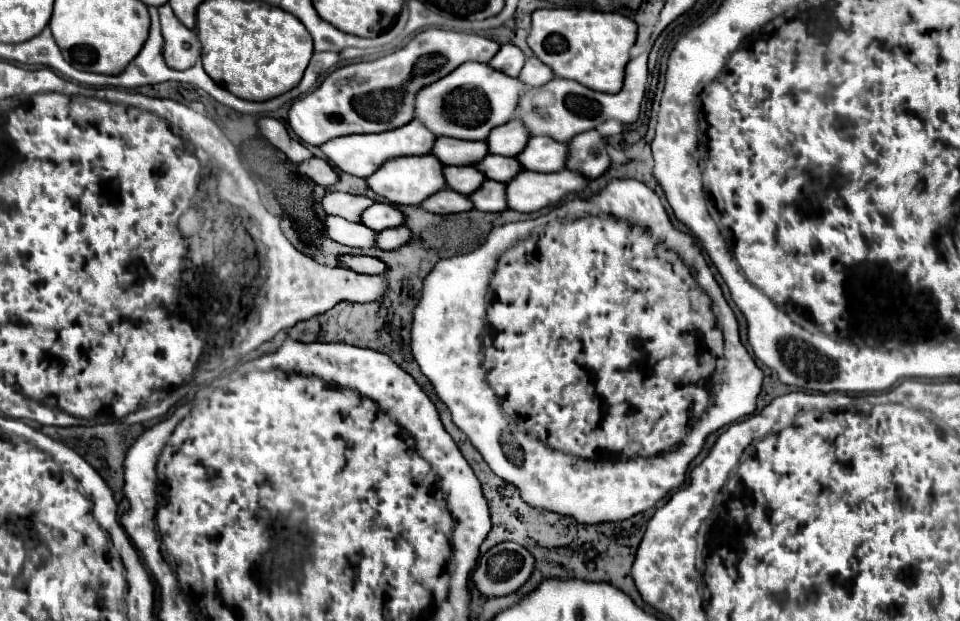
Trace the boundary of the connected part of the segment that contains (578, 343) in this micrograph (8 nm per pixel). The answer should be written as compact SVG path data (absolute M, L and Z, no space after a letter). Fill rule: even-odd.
M612 178L612 180L608 180L606 182L606 186L598 192L598 194L592 194L590 198L586 198L586 200L582 200L582 198L576 198L576 200L570 200L570 202L566 202L566 204L562 204L560 208L554 208L552 212L550 212L550 218L574 218L574 220L556 220L556 222L550 222L548 224L547 214L541 215L539 217L533 219L527 219L524 221L518 221L515 223L504 224L504 226L498 226L498 228L492 228L492 232L490 232L490 236L488 236L488 240L486 240L486 244L482 244L482 248L476 248L474 252L470 252L470 254L456 254L456 256L452 256L452 258L446 258L446 260L440 260L434 268L432 268L432 272L426 276L426 280L424 280L424 284L422 284L422 290L420 290L420 298L418 298L418 304L414 306L414 310L412 310L412 328L410 328L410 348L412 348L412 354L414 354L414 358L416 358L416 362L418 362L418 366L420 366L420 370L422 370L422 374L432 382L432 386L436 388L436 392L438 392L438 396L440 396L440 400L448 406L448 410L450 410L450 414L452 414L452 422L470 438L470 442L474 444L474 448L482 454L482 458L484 458L484 462L488 464L488 468L496 474L496 476L500 476L502 480L506 480L508 484L514 484L518 490L520 490L520 498L528 504L528 506L532 506L532 508L546 508L546 510L550 510L550 512L558 512L560 516L574 516L574 520L580 520L580 524L600 524L600 522L610 522L610 520L614 520L614 522L618 522L618 520L624 520L624 518L630 518L630 516L634 516L634 514L640 514L640 512L644 512L644 510L648 510L648 508L652 508L662 496L666 496L666 492L670 492L670 490L674 490L674 488L680 488L684 482L686 482L686 470L688 470L688 464L700 454L700 450L702 450L702 446L704 446L704 442L706 442L706 438L708 438L708 434L712 434L712 432L716 432L718 428L722 428L722 426L728 426L728 424L732 424L732 422L736 422L738 418L742 418L742 416L750 416L754 410L756 410L756 396L760 394L760 386L762 386L762 378L764 378L764 374L762 374L762 370L756 366L756 362L752 360L752 356L748 354L748 350L744 348L744 344L740 342L740 336L738 336L738 322L736 322L736 316L734 316L734 312L730 310L730 306L728 306L728 302L726 302L726 298L722 296L722 290L720 290L720 286L718 286L718 282L714 280L714 276L712 276L712 270L708 268L708 264L706 264L706 260L704 260L704 256L702 256L702 252L700 252L700 248L696 246L696 242L692 240L692 236L688 236L688 234L682 234L672 222L670 222L670 218L668 218L668 214L666 214L666 210L664 210L664 206L662 206L662 202L660 202L660 198L658 198L658 194L654 192L654 190L650 190L644 182L638 182L638 180L632 180L632 178ZM594 212L606 212L606 214L614 214L614 216L606 216L606 214L598 214L598 216L586 216L586 214L594 214ZM626 222L630 222L630 224L636 224L636 226L640 226L640 228L646 228L656 240L660 240L660 242L664 242L672 252L676 252L682 260L678 260L664 244L654 244L654 240L650 240L650 236L646 236L646 232L642 232L640 228L630 228L630 224L626 224ZM484 314L486 314L486 320L488 320L488 324L492 326L492 330L494 330L494 338L492 338L492 344L490 344L490 348L486 348L484 350L484 362L482 362L482 366L484 366L484 370L486 370L486 382L490 384L486 384L484 382L484 372L482 372L482 368L480 368L480 360L482 360L482 354L480 354L480 344L478 344L478 334L480 334L480 330L482 330L482 326L484 326ZM722 354L724 354L724 360L726 360L726 364L728 364L728 374L724 374L724 382L722 384L718 384L718 378L722 376L722 370L724 370L724 360L722 360Z

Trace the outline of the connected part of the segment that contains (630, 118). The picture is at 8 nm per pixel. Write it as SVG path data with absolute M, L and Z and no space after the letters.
M644 50L640 56L628 62L624 86L618 94L602 94L574 80L562 80L562 78L554 78L538 88L528 88L518 100L516 120L522 122L522 126L530 132L530 136L550 136L552 140L558 142L568 142L574 134L592 130L610 118L622 124L632 124L638 118L640 102L644 96L644 86L648 78L646 62L648 62L648 50Z

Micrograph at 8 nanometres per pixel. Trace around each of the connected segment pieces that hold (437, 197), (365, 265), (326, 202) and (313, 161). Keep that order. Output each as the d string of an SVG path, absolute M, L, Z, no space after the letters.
M444 188L442 192L428 196L420 204L420 208L426 208L426 212L434 212L434 214L454 214L454 212L472 210L472 202L468 200L468 196L462 196L450 188Z
M344 254L344 256L338 256L338 262L340 266L350 268L354 272L362 272L362 274L382 274L386 270L386 266L378 258L368 258L368 256Z
M326 192L324 198L320 200L322 208L326 214L334 214L340 218L346 218L350 222L360 220L360 212L374 204L374 200L364 198L364 196L352 196L344 192Z
M310 158L310 160L302 162L298 166L298 176L306 176L308 180L312 180L314 184L320 184L324 188L338 180L336 170L322 158Z

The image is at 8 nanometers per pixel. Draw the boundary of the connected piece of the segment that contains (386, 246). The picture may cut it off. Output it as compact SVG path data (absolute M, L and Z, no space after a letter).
M404 226L376 232L376 246L378 246L380 250L394 250L394 248L402 246L402 244L408 242L408 240L410 240L410 230L404 228Z

